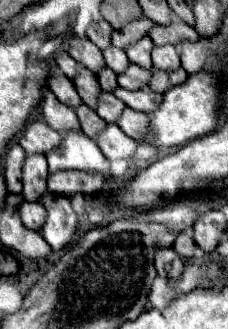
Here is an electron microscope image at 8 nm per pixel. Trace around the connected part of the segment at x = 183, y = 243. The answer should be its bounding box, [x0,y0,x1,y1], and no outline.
[174,232,196,258]

